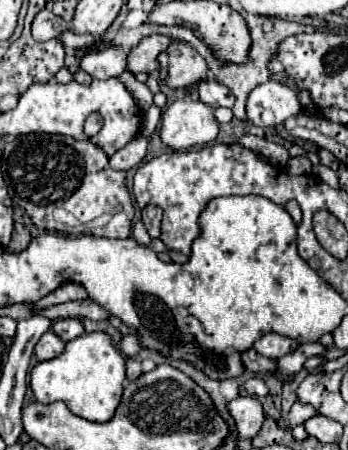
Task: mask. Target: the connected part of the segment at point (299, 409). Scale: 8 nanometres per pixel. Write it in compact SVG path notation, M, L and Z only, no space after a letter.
M296 401L288 413L288 423L290 423L290 427L296 427L296 425L306 423L306 419L310 419L314 415L316 415L316 409L312 405L304 405L304 403Z

